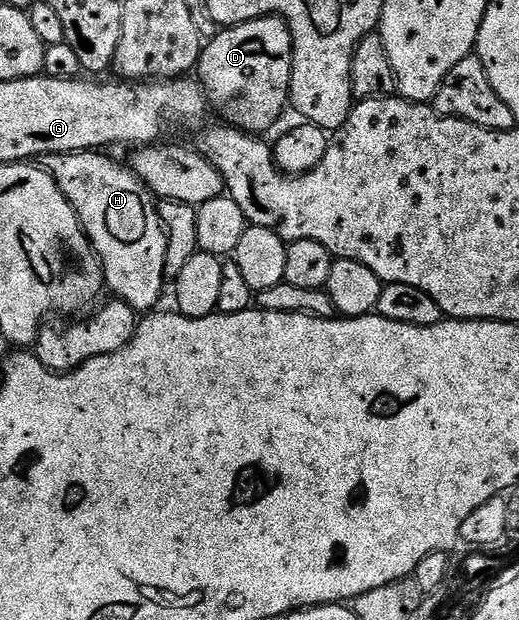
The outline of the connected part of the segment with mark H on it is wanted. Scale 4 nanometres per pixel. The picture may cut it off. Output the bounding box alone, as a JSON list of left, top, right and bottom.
[40,151,168,311]

